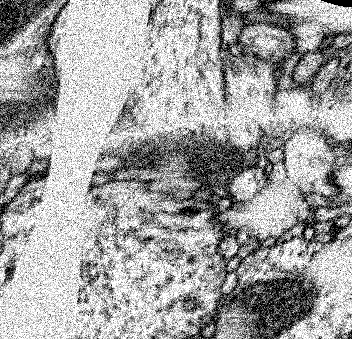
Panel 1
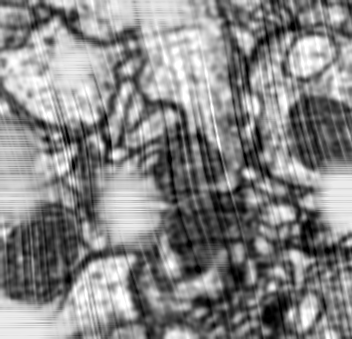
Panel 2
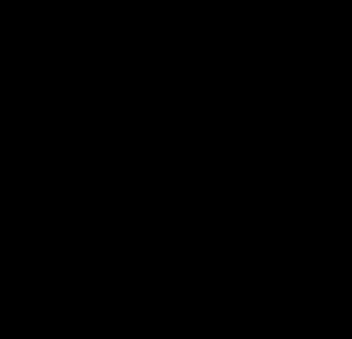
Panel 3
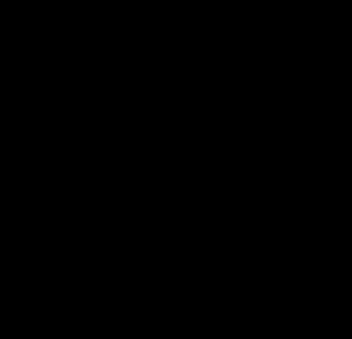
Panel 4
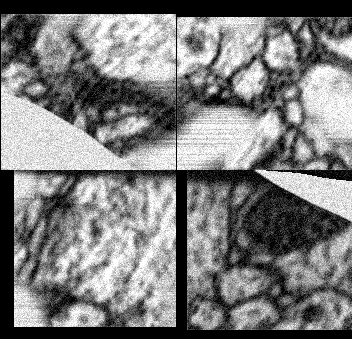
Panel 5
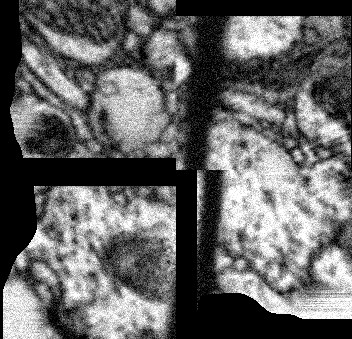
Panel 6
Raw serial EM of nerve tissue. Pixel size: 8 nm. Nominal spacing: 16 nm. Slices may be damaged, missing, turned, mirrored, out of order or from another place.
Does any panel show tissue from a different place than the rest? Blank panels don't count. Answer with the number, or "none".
2

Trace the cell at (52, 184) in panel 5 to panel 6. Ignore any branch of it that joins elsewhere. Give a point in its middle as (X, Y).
(332, 169)

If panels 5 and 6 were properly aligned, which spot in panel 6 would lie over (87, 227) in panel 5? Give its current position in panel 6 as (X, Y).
(313, 180)

